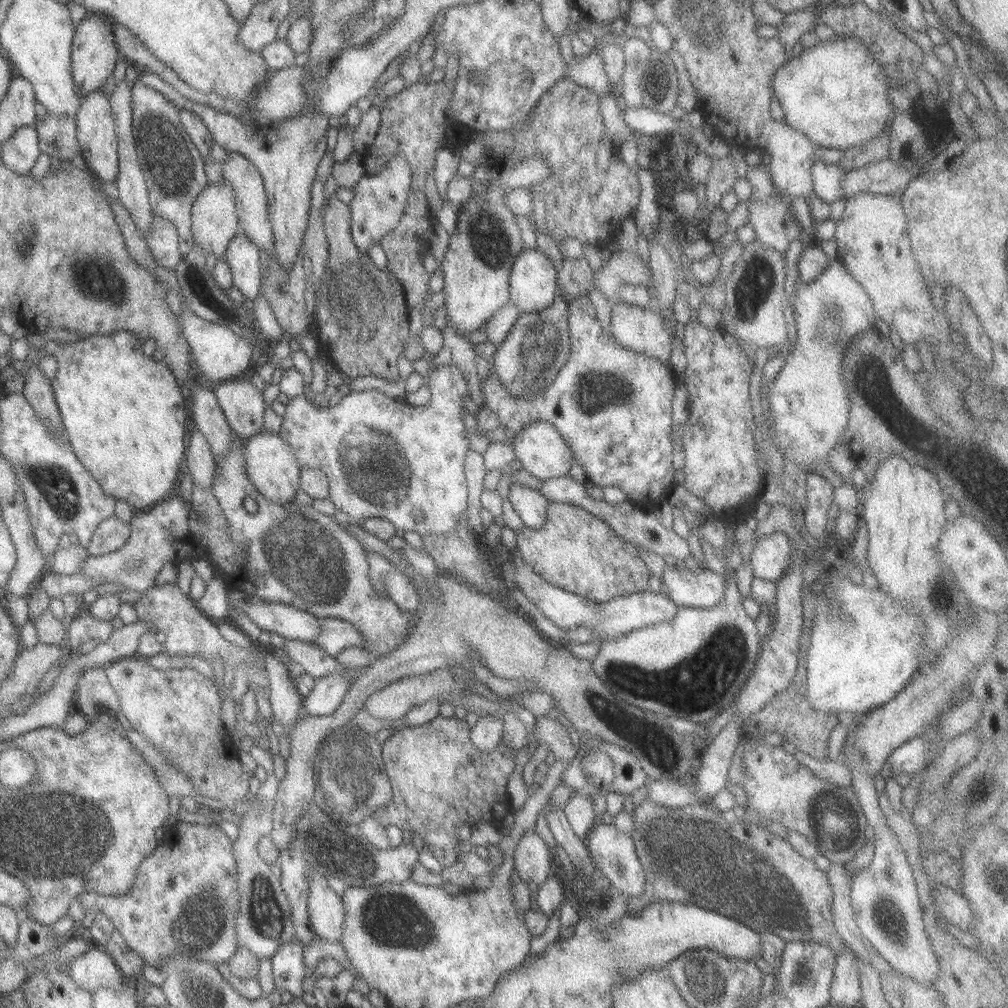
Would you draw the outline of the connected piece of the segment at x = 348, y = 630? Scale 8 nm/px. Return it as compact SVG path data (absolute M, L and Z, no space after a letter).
M334 618L318 619L320 624L312 645L319 647L325 654L334 657L341 649L356 646L366 650L367 646L360 634L344 620Z

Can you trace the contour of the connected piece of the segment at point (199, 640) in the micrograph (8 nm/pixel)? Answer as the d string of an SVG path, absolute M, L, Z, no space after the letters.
M165 583L158 587L153 585L143 592L141 599L135 601L133 607L139 621L145 621L153 626L161 641L161 653L170 657L189 656L194 659L205 658L205 660L220 656L224 671L228 669L234 671L241 663L245 663L247 690L261 689L262 692L267 692L268 683L265 672L257 671L257 667L253 667L252 655L245 649L224 640L217 631L216 623L203 615L193 599L181 593L175 583Z

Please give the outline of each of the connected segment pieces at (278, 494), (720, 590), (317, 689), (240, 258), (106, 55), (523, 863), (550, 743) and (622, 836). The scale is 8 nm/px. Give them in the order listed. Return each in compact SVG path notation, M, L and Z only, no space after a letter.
M265 430L245 441L245 448L243 448L245 477L269 504L284 506L284 504L294 500L294 495L299 491L300 469L295 457L293 457L293 452L290 450L289 446L279 437L279 434L271 434Z
M665 565L659 578L665 585L668 599L676 606L707 609L719 604L729 581L727 574L717 574L707 569L689 572Z
M344 669L341 675L315 679L313 688L304 699L307 714L322 717L331 714L339 706L347 687L357 678L357 673L351 669Z
M238 231L228 242L222 259L230 268L232 285L245 298L253 300L258 296L262 280L258 248L242 232Z
M87 13L84 19L75 25L74 33L71 41L70 64L71 64L71 78L73 79L74 87L76 88L77 96L85 96L90 92L95 92L102 88L105 80L113 73L115 62L119 55L117 53L117 46L113 42L113 35L111 34L108 24L104 21L107 16L100 13Z
M535 832L521 835L512 854L512 870L523 885L533 883L539 887L548 878L552 864L548 848Z
M535 716L533 736L537 745L541 743L549 747L554 760L570 762L576 755L573 734L563 725L563 720L548 718L548 716Z
M598 821L585 836L584 841L590 859L615 893L625 896L639 896L639 894L644 893L643 866L639 862L629 834L619 831L613 824Z

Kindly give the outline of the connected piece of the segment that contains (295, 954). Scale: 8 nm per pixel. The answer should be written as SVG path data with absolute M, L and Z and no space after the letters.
M297 939L281 944L271 956L274 988L289 992L293 998L301 998L301 985L307 970L303 963L303 945Z

